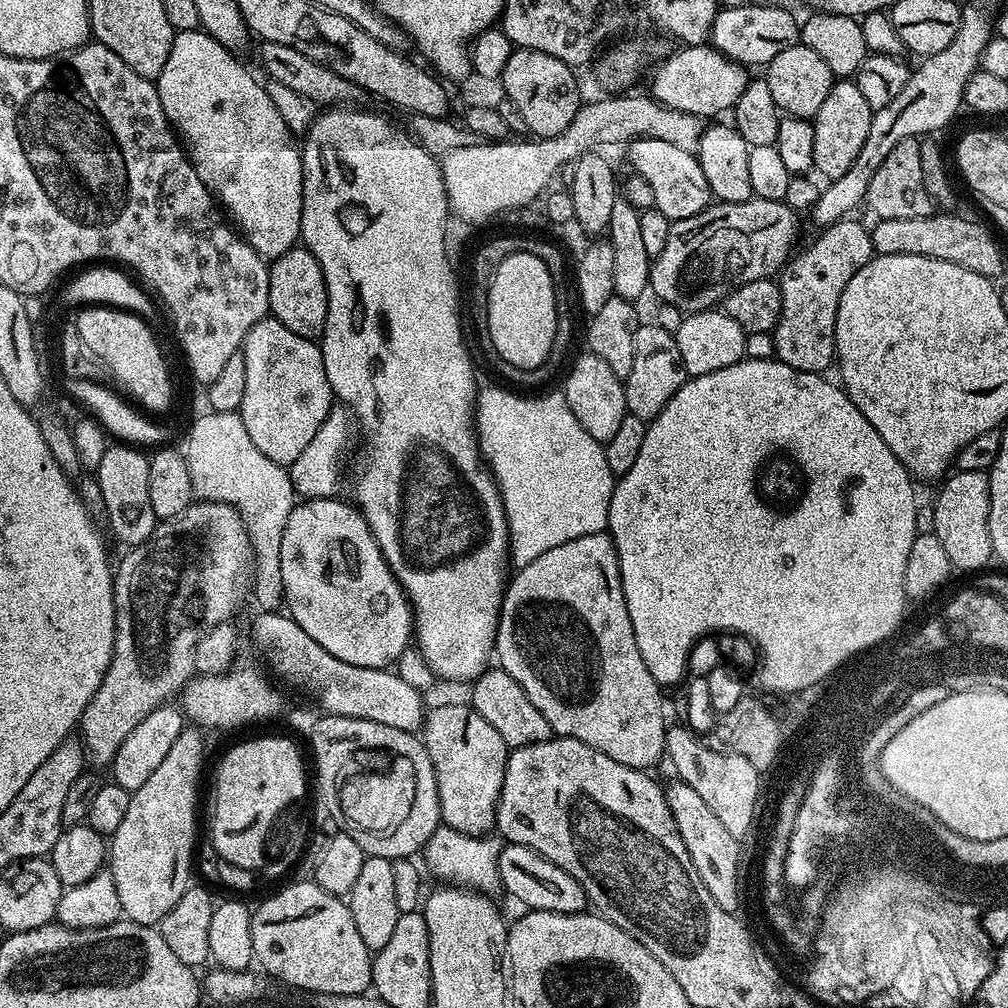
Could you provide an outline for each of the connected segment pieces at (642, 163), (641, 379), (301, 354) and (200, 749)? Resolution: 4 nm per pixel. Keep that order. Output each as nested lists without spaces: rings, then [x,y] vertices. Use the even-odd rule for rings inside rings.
[[[642,137],[627,145],[631,171],[650,182],[654,193],[654,202],[662,214],[670,221],[682,218],[694,218],[702,209],[713,203],[714,197],[702,174],[702,166],[695,152],[687,152],[673,143],[659,141],[658,138]]]
[[[641,323],[634,334],[634,367],[624,379],[624,393],[628,415],[643,420],[652,420],[674,398],[674,394],[682,387],[686,373],[682,366],[682,358],[678,354],[678,342],[671,331],[668,332],[660,324]]]
[[[265,318],[252,327],[244,339],[244,393],[240,403],[240,417],[250,434],[257,453],[272,464],[290,466],[306,446],[318,434],[318,426],[326,422],[328,411],[334,406],[330,378],[326,378],[326,362],[322,362],[322,350],[315,339],[286,330],[282,322]]]
[[[185,726],[182,734],[178,734],[178,738],[174,741],[174,747],[166,754],[166,758],[160,765],[158,770],[154,770],[154,774],[150,774],[150,779],[142,786],[138,786],[138,790],[132,793],[130,798],[130,810],[126,810],[126,818],[122,818],[122,822],[118,825],[118,830],[110,837],[110,871],[114,878],[114,886],[118,889],[118,902],[120,903],[121,913],[127,919],[138,922],[139,924],[159,925],[162,918],[166,918],[166,914],[170,914],[170,910],[174,910],[178,898],[182,898],[182,894],[193,883],[192,872],[194,876],[194,856],[192,860],[192,847],[196,844],[196,791],[200,788],[200,771],[204,768],[204,736],[205,733],[196,726]]]

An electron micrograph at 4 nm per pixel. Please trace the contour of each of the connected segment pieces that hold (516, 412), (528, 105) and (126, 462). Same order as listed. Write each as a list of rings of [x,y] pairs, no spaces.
[[[481,387],[474,405],[474,427],[480,442],[480,455],[500,488],[508,519],[510,560],[517,569],[534,562],[534,558],[546,554],[546,550],[562,546],[562,542],[574,542],[574,538],[605,531],[614,483],[610,466],[606,466],[604,444],[582,430],[578,418],[574,418],[574,410],[570,410],[559,391],[549,396],[522,395],[526,396],[515,396],[504,388]]]
[[[516,48],[510,54],[510,62],[506,62],[502,77],[503,95],[518,106],[524,127],[529,133],[533,132],[533,137],[547,138],[562,134],[581,108],[580,84],[576,76],[577,73],[566,62],[542,54],[542,50]]]
[[[123,442],[107,445],[102,462],[94,471],[94,477],[101,487],[106,512],[109,515],[107,527],[124,543],[124,546],[145,544],[157,526],[154,506],[150,506],[150,466],[148,456],[139,447]]]

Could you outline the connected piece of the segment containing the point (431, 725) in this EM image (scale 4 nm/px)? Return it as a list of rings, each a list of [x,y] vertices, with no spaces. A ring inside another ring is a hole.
[[[440,704],[433,712],[431,709],[424,718],[422,739],[438,782],[441,821],[464,835],[483,837],[496,827],[496,803],[510,749],[482,714],[464,704]]]

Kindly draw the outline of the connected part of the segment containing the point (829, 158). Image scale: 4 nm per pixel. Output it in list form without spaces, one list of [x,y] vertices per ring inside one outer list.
[[[840,78],[833,83],[830,94],[826,94],[826,102],[822,102],[822,110],[812,120],[814,126],[814,162],[813,169],[824,175],[825,181],[842,178],[846,170],[850,170],[854,158],[858,158],[858,150],[866,143],[866,134],[870,131],[873,109],[866,102],[862,90],[858,90],[855,79]]]

